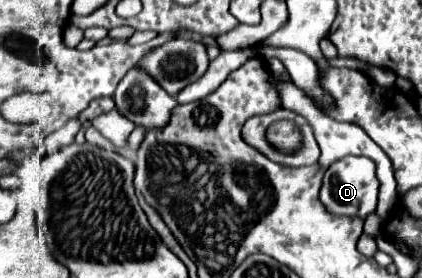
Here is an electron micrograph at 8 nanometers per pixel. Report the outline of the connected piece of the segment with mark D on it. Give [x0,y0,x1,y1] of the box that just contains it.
[319,156,379,218]

